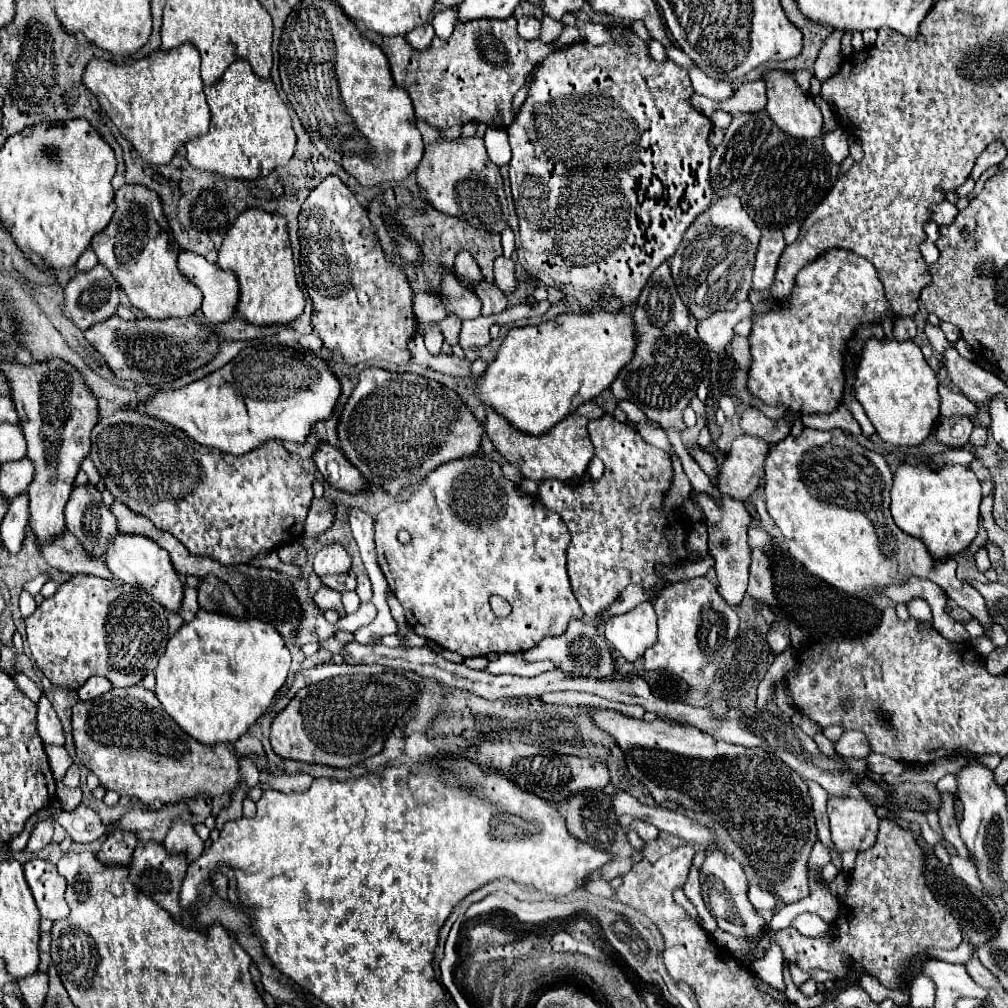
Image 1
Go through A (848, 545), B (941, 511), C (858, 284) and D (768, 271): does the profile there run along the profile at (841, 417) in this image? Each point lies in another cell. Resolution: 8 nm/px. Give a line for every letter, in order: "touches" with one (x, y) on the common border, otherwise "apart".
A: touches (829, 429)
B: apart
C: touches (819, 413)
D: apart

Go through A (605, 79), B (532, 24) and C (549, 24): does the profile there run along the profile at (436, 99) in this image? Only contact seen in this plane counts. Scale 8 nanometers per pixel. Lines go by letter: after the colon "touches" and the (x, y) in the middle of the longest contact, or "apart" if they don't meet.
A: touches (537, 64)
B: touches (521, 35)
C: touches (544, 42)

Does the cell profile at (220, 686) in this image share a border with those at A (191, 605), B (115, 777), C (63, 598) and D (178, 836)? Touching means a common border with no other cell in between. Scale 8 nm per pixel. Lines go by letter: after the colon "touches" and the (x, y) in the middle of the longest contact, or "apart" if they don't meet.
A: touches (194, 617)
B: touches (183, 729)
C: touches (162, 654)
D: apart

